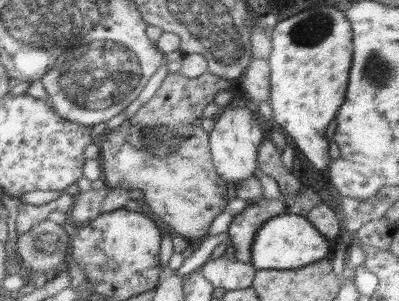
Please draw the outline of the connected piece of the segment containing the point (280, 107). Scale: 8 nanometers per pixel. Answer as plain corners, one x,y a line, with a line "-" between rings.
314,4
302,12
281,20
271,31
272,52
270,53
269,67
271,68
271,97
270,104
274,111
274,120
286,130
285,134
294,140
300,152
318,170
328,170
332,159
328,155
328,139
326,128
336,118
341,104
346,98
349,74
354,54
353,30
351,22
345,12
334,6

